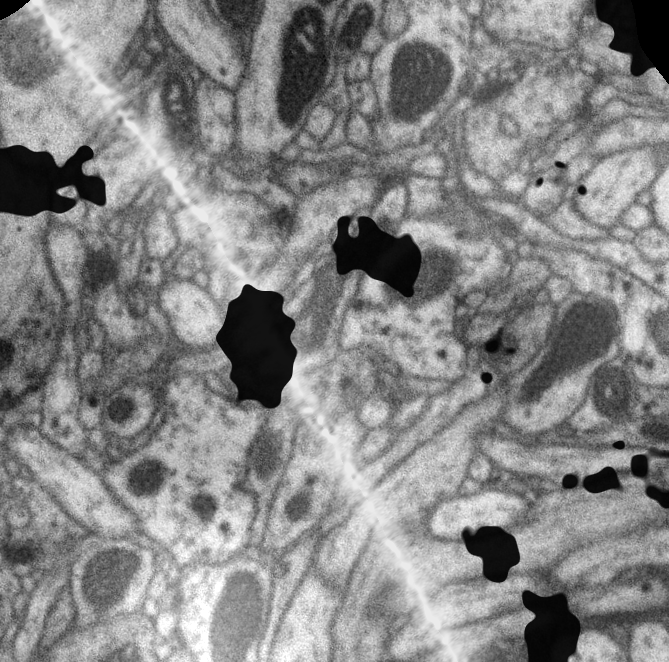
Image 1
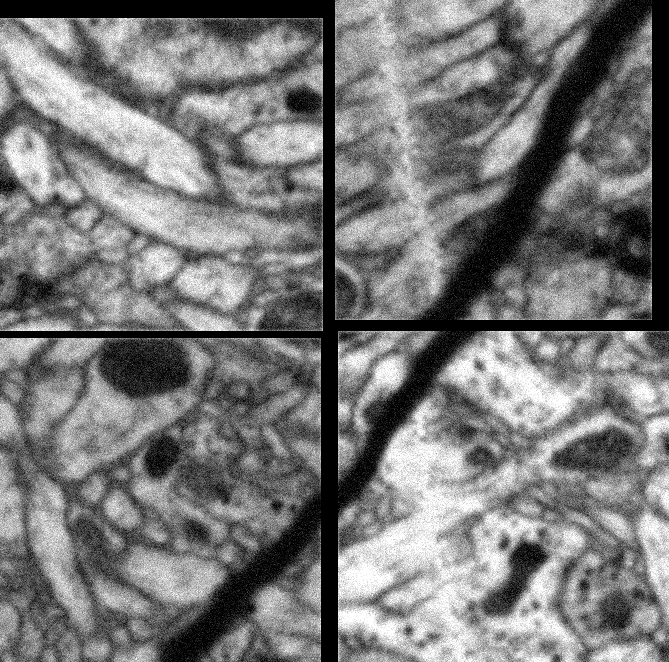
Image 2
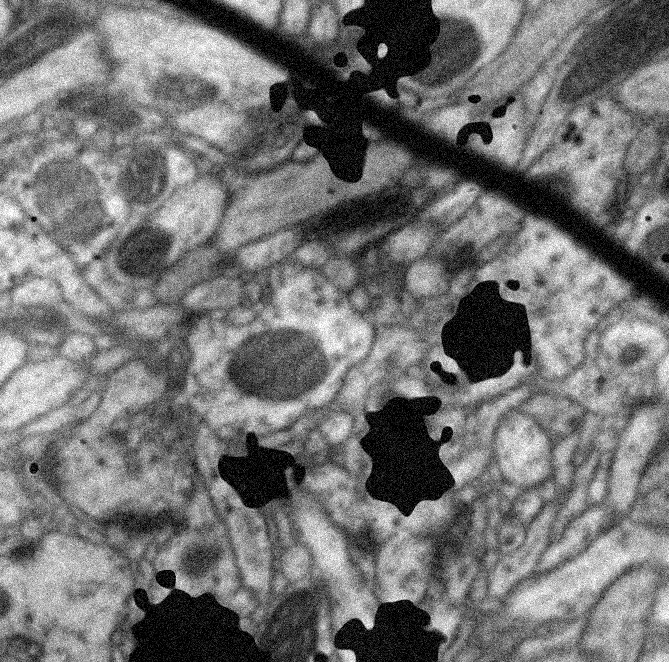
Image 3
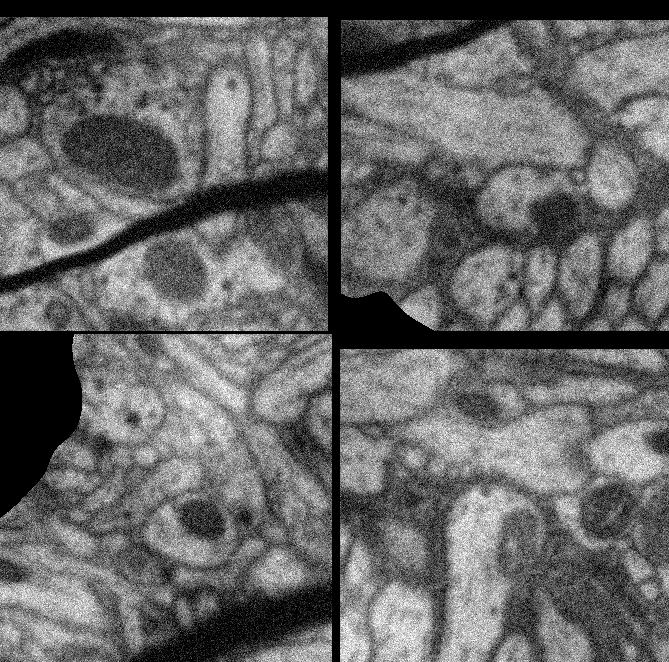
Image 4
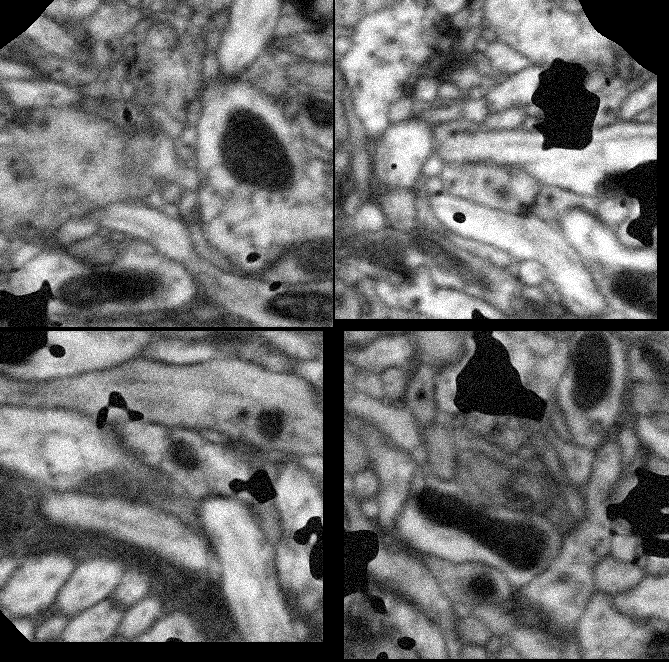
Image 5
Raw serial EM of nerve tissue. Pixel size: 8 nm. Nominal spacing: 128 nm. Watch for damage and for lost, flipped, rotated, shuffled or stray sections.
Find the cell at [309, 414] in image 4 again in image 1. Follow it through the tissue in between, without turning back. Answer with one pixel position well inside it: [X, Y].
[195, 318]

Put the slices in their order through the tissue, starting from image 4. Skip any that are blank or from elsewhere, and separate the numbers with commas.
4, 3, 1, 5, 2

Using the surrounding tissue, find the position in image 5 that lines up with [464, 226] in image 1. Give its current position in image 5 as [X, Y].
[589, 393]

